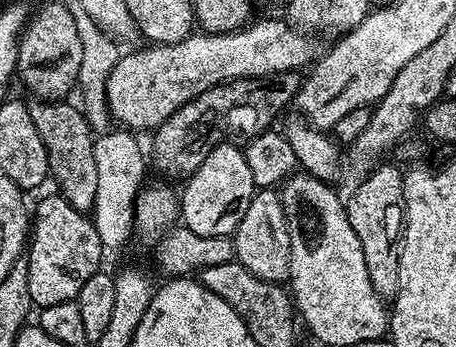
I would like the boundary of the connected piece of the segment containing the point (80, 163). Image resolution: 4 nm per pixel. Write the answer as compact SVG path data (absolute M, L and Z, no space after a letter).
M65 100L28 101L31 122L39 130L39 138L43 138L43 146L47 146L49 159L49 175L52 183L57 183L56 191L75 210L89 214L95 206L95 193L98 191L98 170L95 166L95 133L88 124L82 109L76 103L69 104Z

